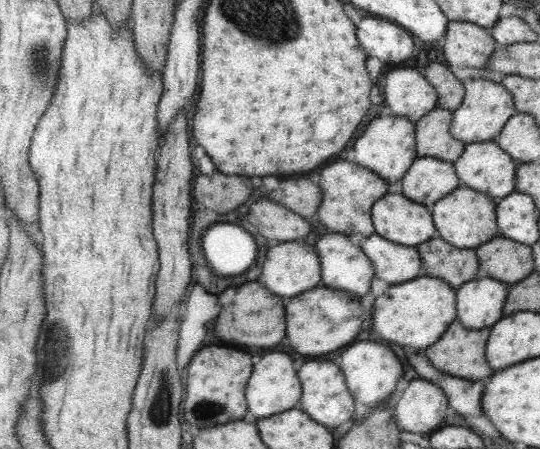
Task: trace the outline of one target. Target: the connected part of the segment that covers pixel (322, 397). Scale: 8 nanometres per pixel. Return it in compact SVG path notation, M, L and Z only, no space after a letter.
M307 361L297 371L297 377L301 381L301 399L299 399L299 407L297 408L305 411L313 421L317 421L317 423L325 425L325 427L334 428L341 425L341 423L345 423L353 415L356 401L347 390L338 363Z

